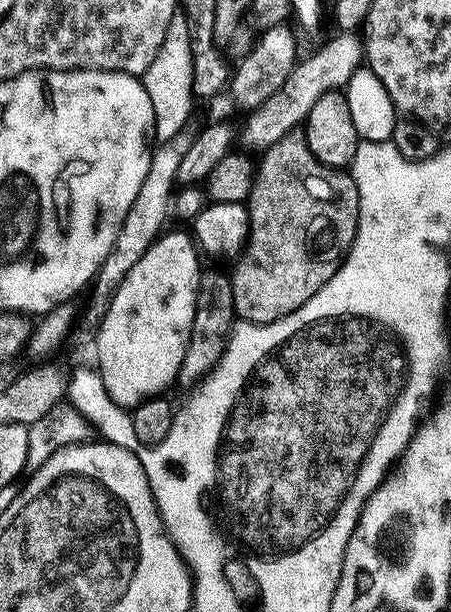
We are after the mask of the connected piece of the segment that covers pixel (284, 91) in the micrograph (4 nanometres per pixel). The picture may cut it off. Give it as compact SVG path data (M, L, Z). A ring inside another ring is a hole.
M338 32L335 38L330 38L315 54L301 59L292 68L288 80L264 104L255 107L249 114L246 127L240 130L240 138L250 146L255 146L258 152L276 144L286 134L295 133L305 123L308 112L312 112L312 104L324 96L324 92L342 90L349 84L349 78L363 65L364 42L357 33Z

